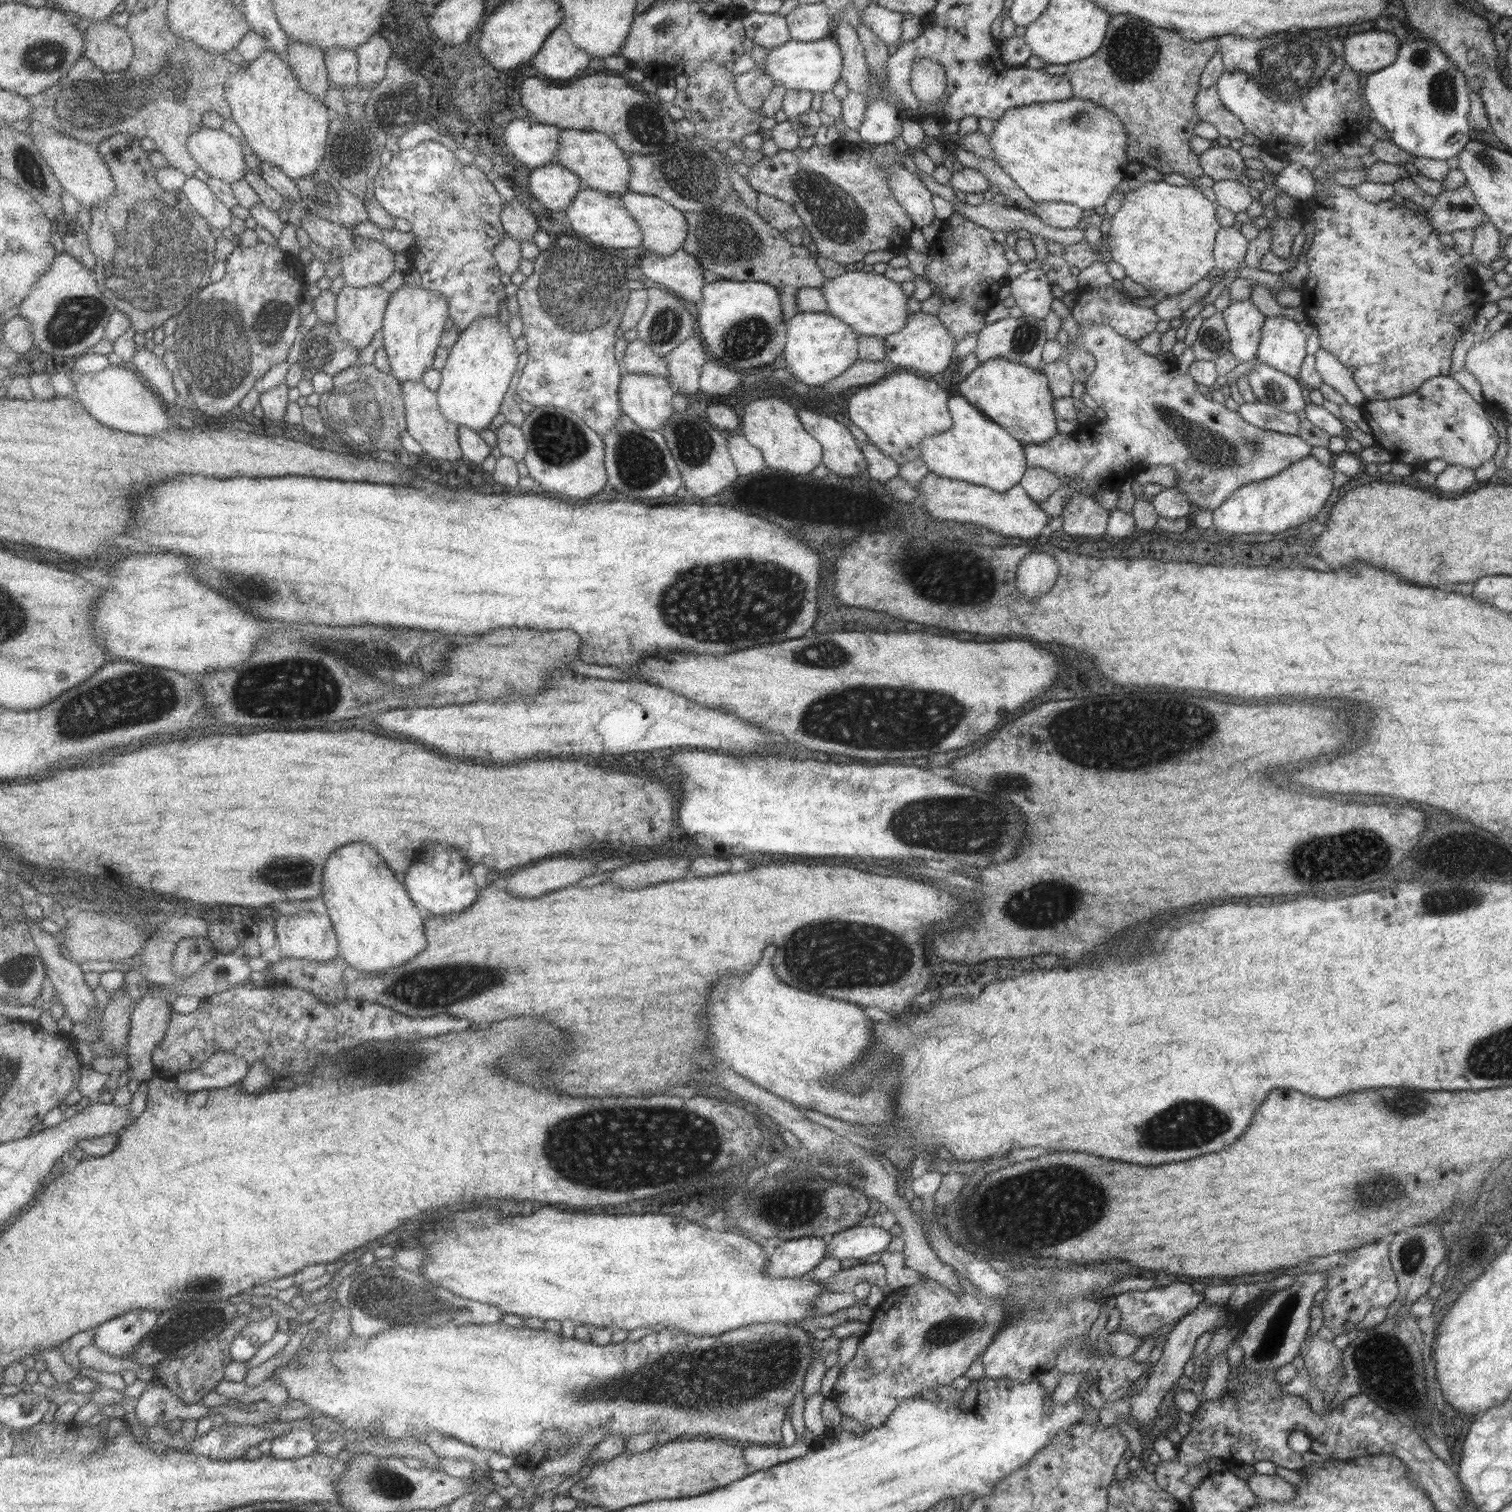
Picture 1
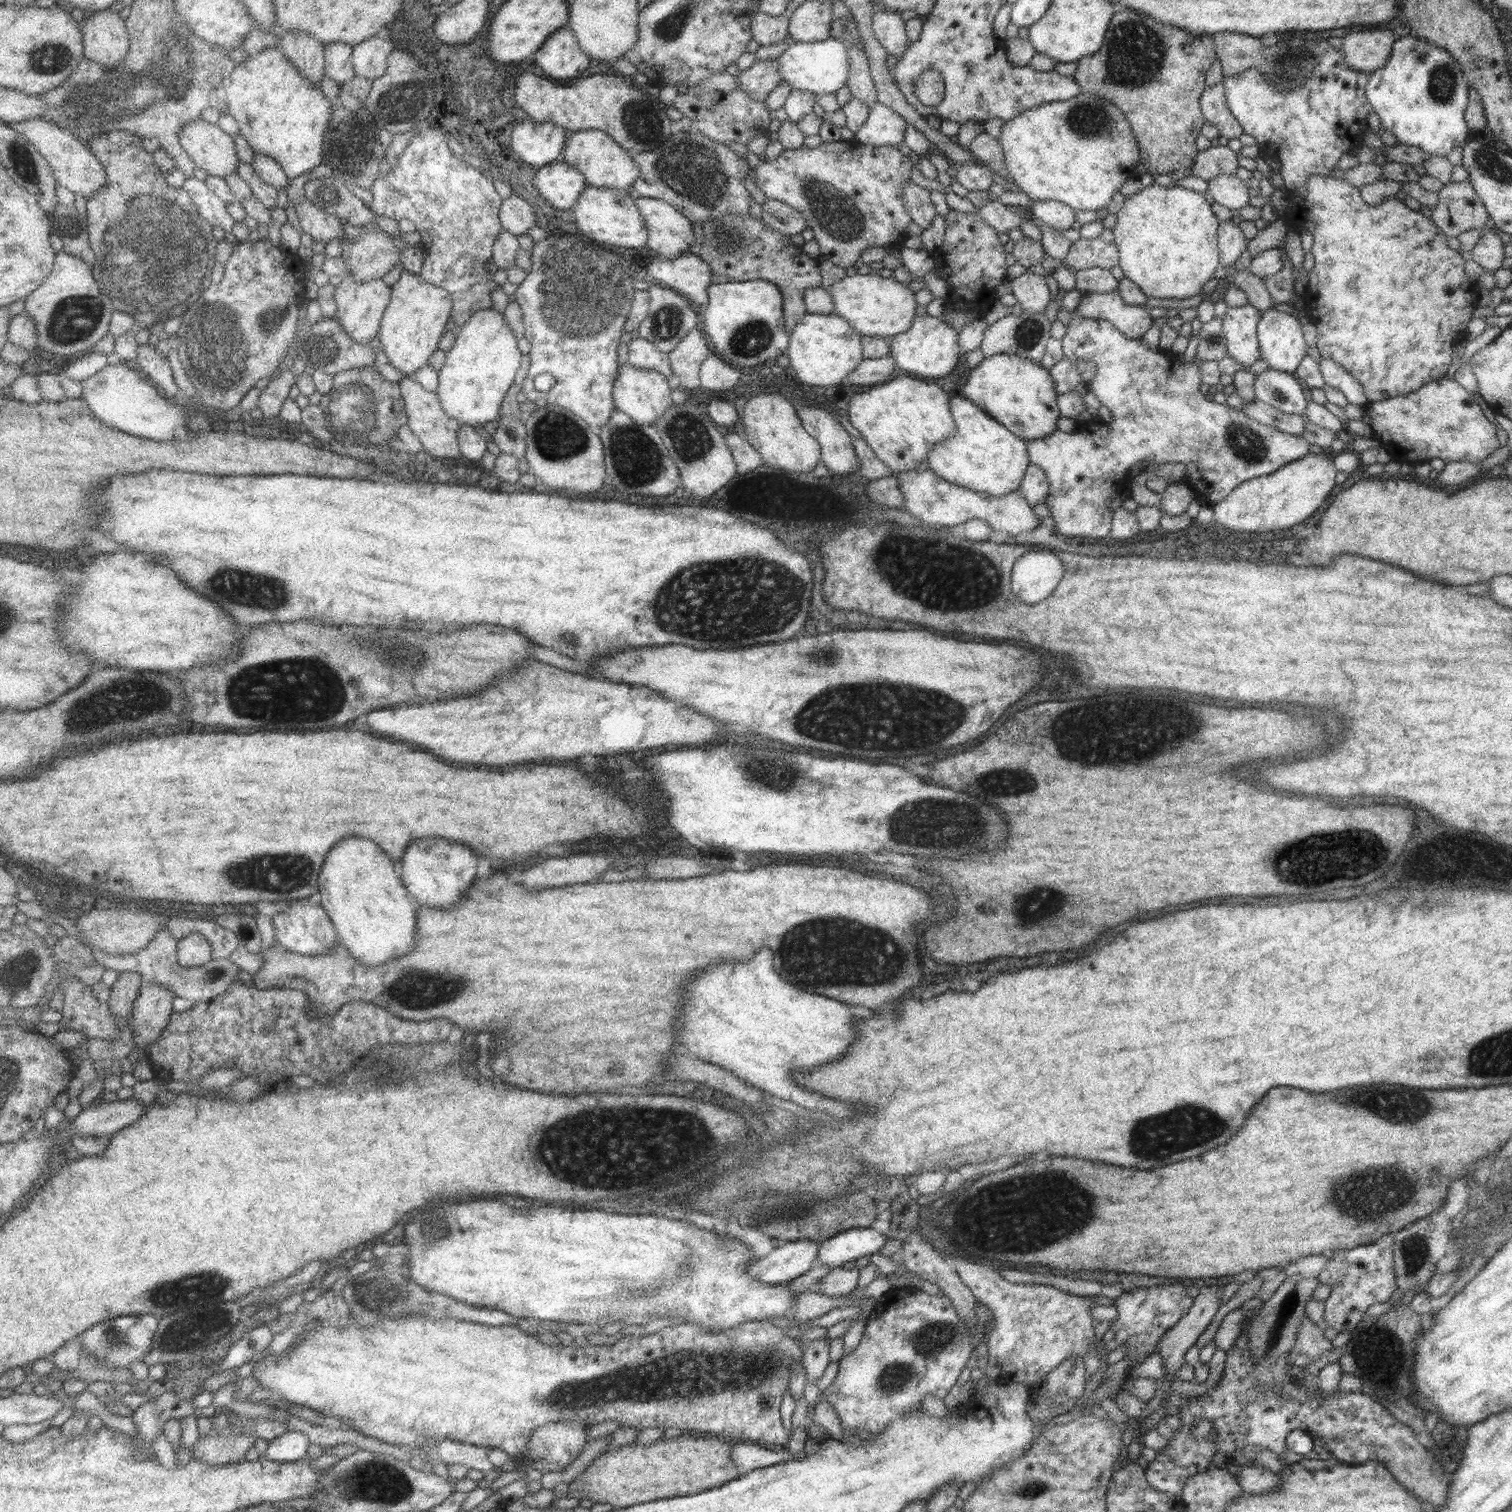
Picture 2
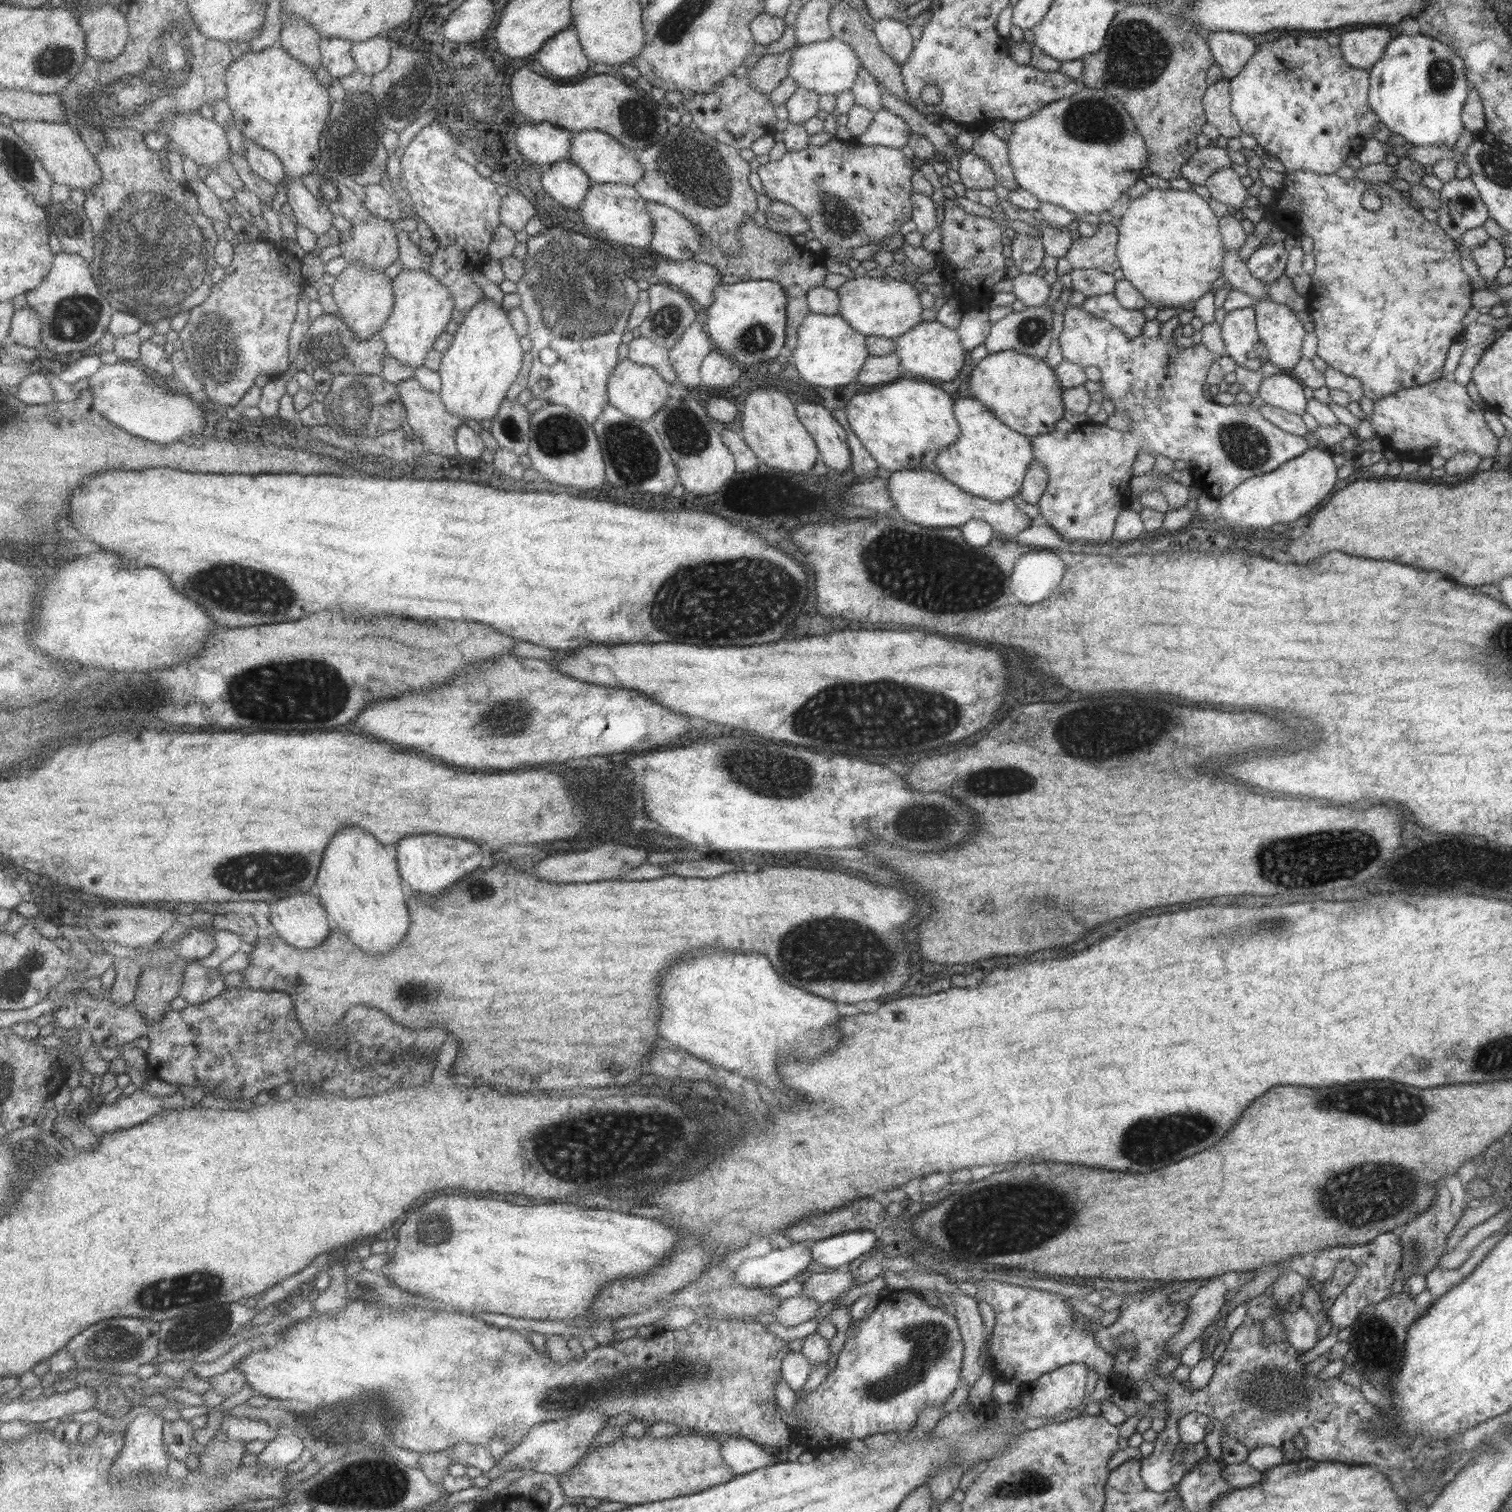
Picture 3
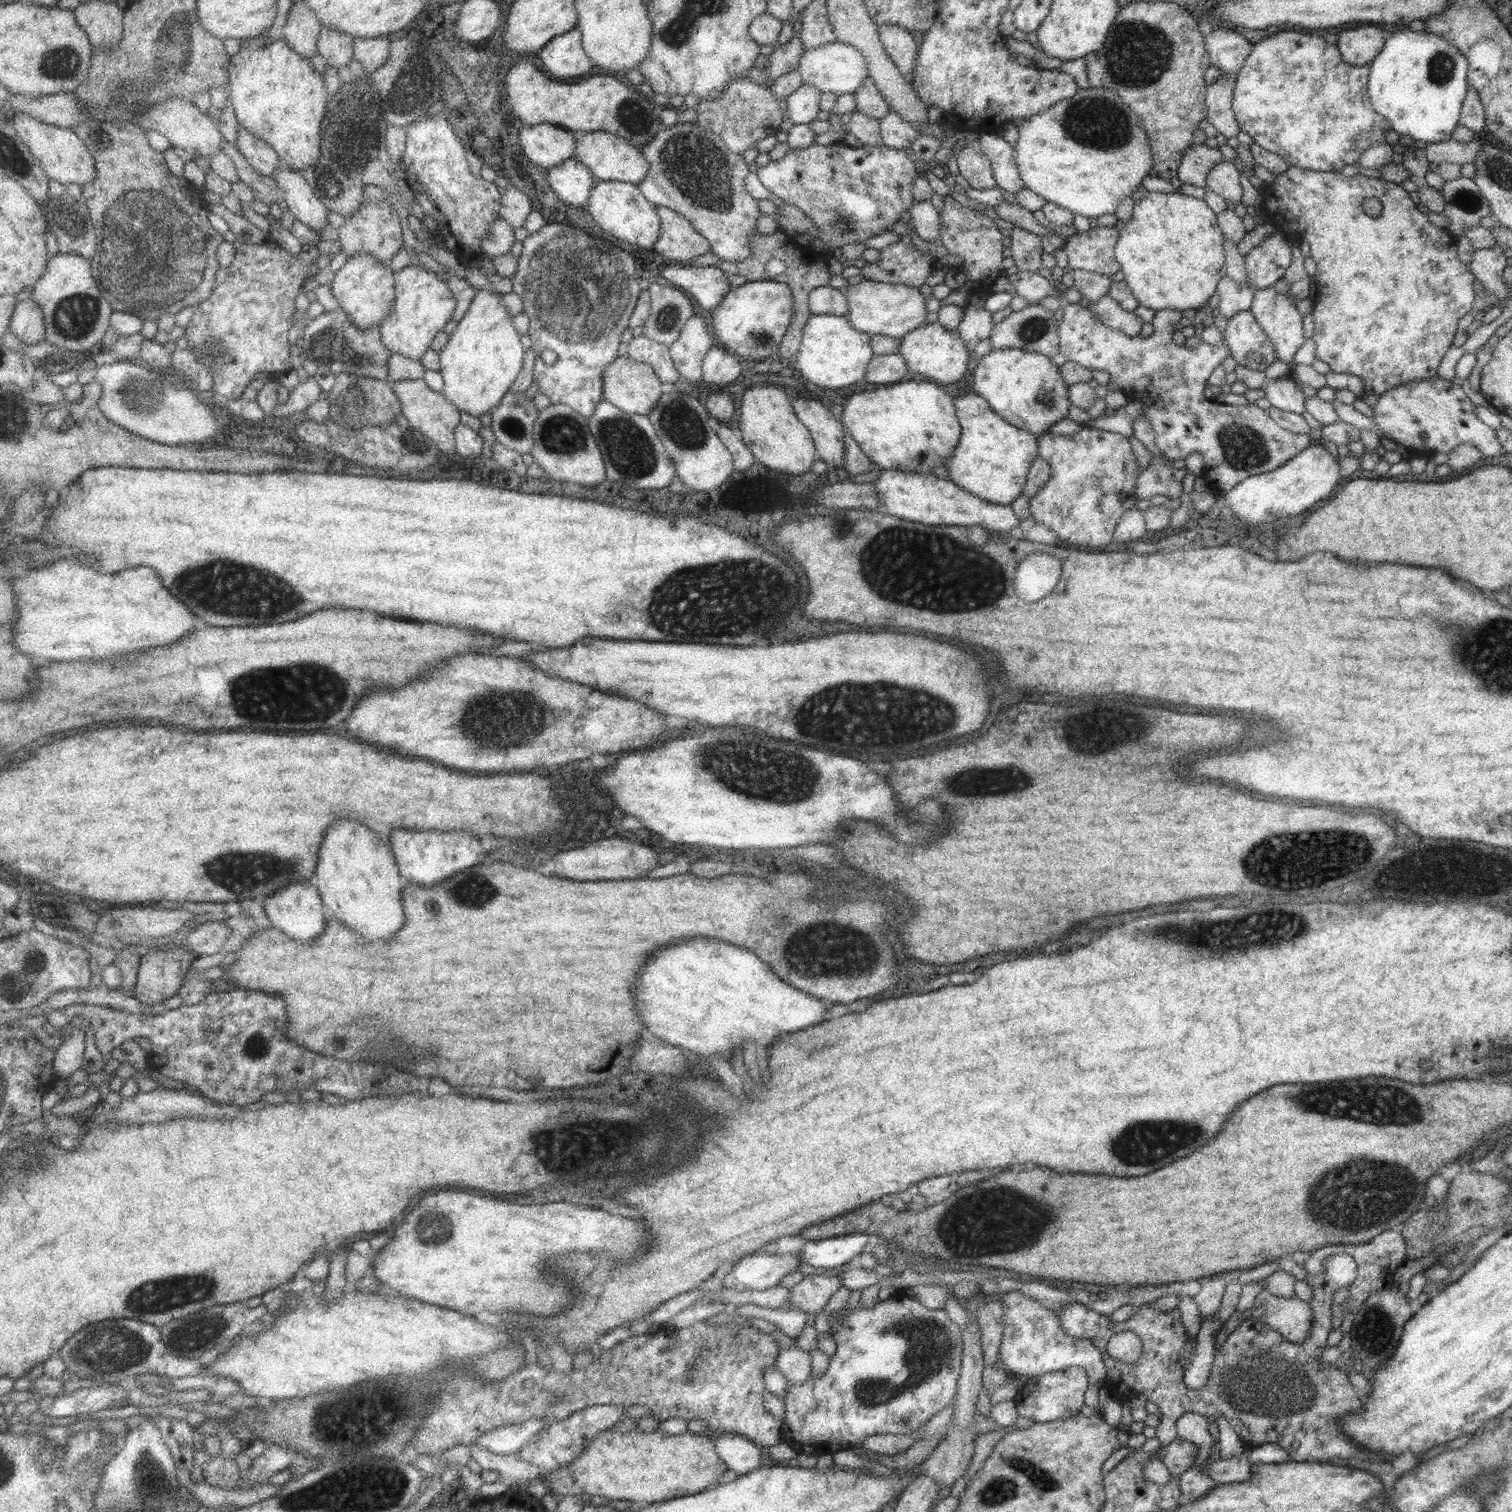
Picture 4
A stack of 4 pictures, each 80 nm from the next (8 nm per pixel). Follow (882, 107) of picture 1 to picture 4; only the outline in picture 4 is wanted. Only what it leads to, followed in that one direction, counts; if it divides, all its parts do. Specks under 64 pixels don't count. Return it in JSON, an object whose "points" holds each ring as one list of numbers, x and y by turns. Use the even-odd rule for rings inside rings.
{"points":[[893,111,888,112,883,118,878,119,879,140,887,148,910,148,913,140,919,135,914,126,903,120]]}

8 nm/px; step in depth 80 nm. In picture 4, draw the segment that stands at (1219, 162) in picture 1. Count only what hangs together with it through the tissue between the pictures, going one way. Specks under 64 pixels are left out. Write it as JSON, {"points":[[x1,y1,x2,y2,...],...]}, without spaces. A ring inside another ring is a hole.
{"points":[[1205,144,1189,146,1178,161,1176,178,1182,183,1204,188,1207,171,1219,161,1223,160,1217,148,1208,148]]}

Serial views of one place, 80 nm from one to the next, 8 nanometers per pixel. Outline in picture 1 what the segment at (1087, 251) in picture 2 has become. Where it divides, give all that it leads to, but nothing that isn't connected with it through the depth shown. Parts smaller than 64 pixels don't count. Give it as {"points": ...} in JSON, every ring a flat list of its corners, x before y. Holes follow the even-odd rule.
{"points":[[1108,236,1100,238,1101,244,1091,245,1085,239,1081,239,1077,244,1064,245,1064,260,1072,268,1081,270,1094,262,1111,262,1110,246]]}

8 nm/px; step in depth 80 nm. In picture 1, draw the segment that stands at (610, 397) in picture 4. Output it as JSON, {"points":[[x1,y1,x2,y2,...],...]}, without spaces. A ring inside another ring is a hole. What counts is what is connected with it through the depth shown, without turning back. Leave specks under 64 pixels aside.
{"points":[[627,373,620,378,619,405,620,410,637,426,649,430,659,430,660,424,674,411,671,405,673,392,666,377,654,374]]}

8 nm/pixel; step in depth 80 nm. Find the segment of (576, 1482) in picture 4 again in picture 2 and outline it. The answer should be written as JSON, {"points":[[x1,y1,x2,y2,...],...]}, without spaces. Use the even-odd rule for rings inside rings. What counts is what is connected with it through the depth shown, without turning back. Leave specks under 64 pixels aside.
{"points":[[683,1434,659,1439,649,1446,633,1443,621,1446,597,1456,579,1476,569,1482,566,1496,607,1503,613,1509,619,1509,654,1499,713,1489,739,1478,735,1465,731,1463,731,1445,715,1436]]}

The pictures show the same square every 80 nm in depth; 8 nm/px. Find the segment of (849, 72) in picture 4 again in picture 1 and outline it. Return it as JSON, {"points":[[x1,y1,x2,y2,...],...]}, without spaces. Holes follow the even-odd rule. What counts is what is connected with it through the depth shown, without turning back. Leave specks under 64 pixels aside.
{"points":[[824,37,814,42,799,42,789,40,781,47,771,48,765,56,765,61,760,64,765,72,773,80,774,86,796,91,827,92,839,81,841,73,841,49,832,37]]}

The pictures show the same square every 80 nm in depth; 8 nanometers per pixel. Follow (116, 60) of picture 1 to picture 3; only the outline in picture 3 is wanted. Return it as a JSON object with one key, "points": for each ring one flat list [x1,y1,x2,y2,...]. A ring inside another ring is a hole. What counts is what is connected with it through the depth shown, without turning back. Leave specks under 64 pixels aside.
{"points":[[91,4,81,12,79,20,87,34,89,57,111,62,125,52,130,40,128,16,115,7]]}

